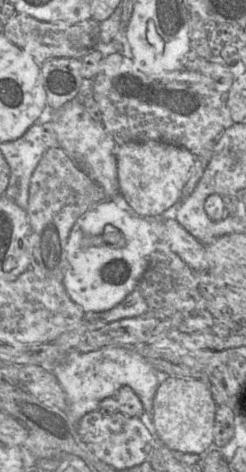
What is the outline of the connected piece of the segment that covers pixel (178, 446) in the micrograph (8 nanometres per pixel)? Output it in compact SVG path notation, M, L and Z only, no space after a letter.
M163 376L153 402L152 422L158 437L170 450L200 454L213 444L216 409L209 388L199 378Z

